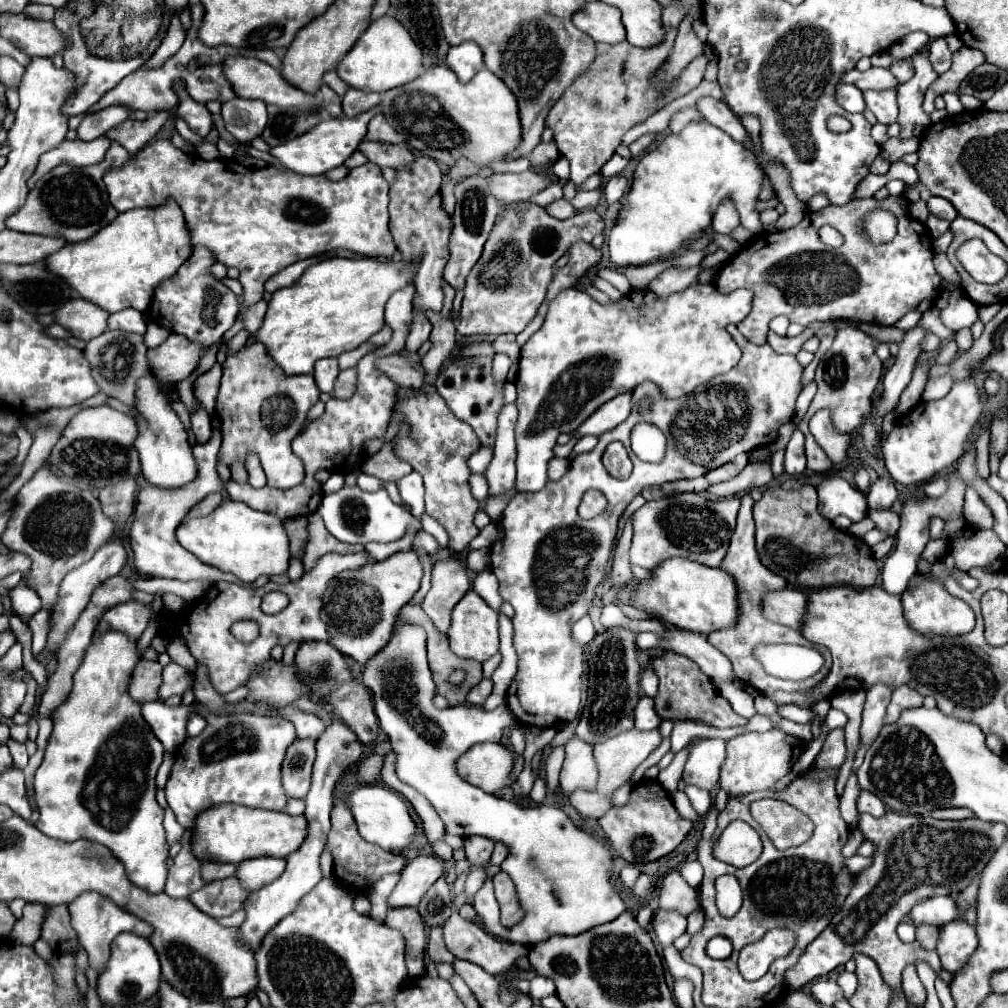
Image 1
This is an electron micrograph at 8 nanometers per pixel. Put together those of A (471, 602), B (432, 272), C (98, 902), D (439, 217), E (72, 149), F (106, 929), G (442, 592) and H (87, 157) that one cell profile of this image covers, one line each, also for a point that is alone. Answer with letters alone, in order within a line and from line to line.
A
B D
C F
E H
G

